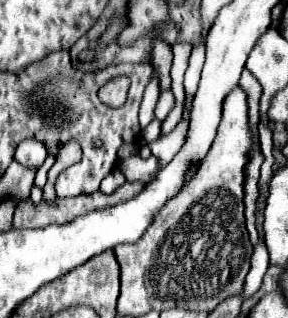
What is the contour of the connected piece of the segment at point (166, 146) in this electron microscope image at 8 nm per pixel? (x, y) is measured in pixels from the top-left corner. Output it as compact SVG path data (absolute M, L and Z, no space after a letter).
M183 115L181 121L177 123L177 127L171 133L161 135L153 143L149 143L151 153L161 159L161 167L165 167L173 159L173 155L183 147L185 135L187 135L187 127L189 127L189 119L187 119L187 115Z

